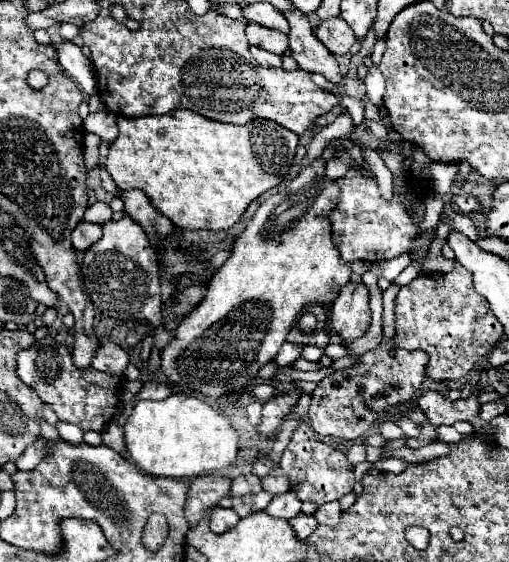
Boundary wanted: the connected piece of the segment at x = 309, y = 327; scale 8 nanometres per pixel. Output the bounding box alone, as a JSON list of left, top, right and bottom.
[299,314,317,336]

